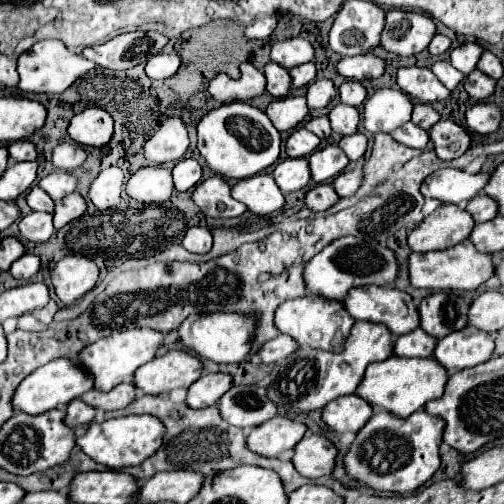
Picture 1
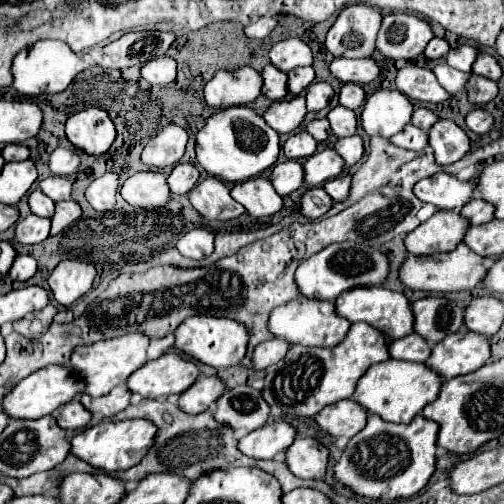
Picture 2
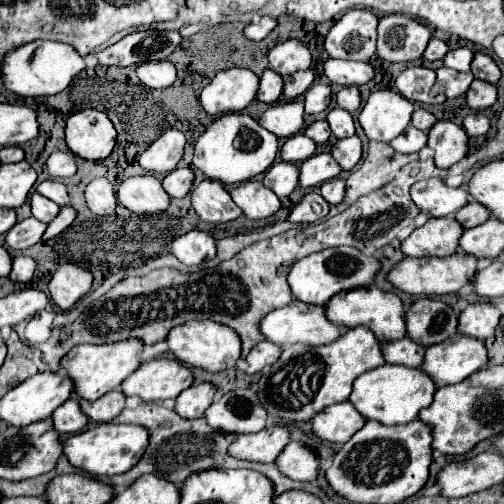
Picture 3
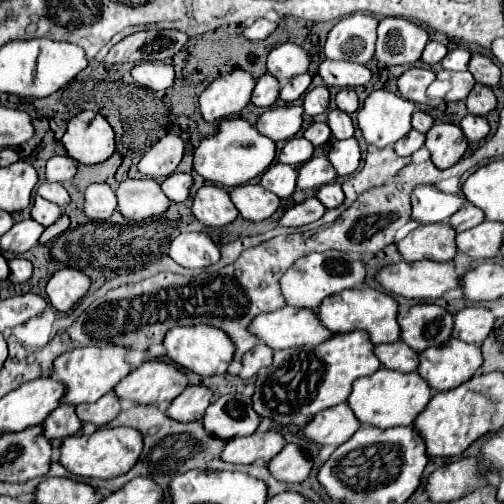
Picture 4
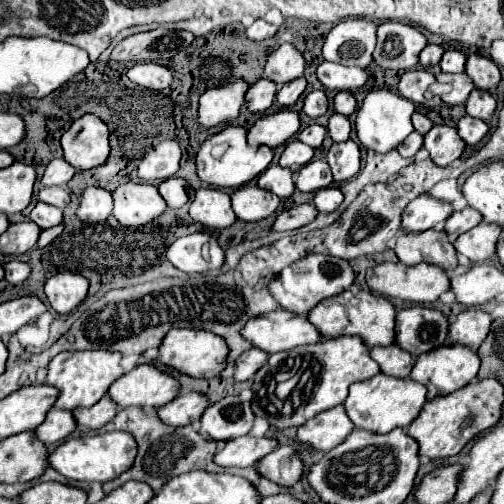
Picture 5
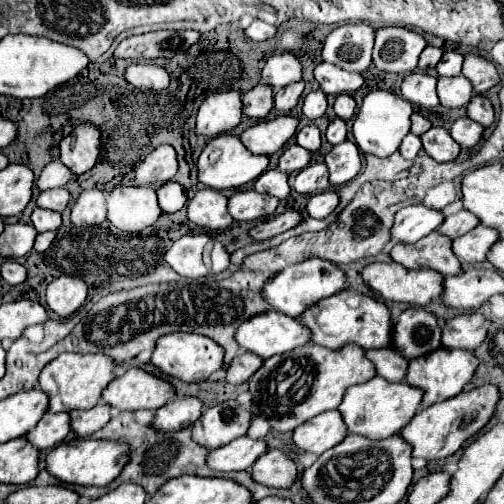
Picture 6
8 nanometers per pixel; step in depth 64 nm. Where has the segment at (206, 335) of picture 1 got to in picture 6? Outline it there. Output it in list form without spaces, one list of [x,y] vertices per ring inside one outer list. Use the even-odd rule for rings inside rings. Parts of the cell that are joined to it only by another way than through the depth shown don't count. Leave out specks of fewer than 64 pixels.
[[[176,332],[176,334],[164,334],[158,338],[150,362],[160,372],[174,376],[182,382],[202,382],[202,380],[208,380],[212,372],[222,368],[222,358],[224,358],[224,354],[220,352],[220,346],[212,344],[212,340],[208,340],[206,336]]]

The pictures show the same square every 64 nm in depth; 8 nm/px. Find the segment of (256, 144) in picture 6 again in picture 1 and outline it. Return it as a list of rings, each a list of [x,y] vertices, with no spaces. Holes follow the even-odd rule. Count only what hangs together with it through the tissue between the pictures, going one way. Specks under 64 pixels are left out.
[[[286,96],[272,100],[266,108],[266,114],[278,132],[294,130],[308,114],[306,98],[304,96]]]

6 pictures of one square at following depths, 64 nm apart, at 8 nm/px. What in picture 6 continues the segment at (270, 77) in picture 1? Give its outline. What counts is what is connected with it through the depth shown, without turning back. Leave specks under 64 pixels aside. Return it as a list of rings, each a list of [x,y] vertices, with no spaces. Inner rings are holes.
[[[264,84],[254,86],[250,92],[242,96],[244,114],[252,120],[264,120],[272,110],[272,88],[264,88]]]

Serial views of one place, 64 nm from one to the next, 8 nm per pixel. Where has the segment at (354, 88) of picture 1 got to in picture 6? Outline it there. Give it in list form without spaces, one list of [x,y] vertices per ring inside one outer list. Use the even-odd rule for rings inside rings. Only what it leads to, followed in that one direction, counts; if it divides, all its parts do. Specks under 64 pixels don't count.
[[[340,94],[336,96],[336,102],[334,102],[334,112],[338,118],[342,120],[350,120],[354,116],[354,110],[356,110],[356,102],[350,94]]]

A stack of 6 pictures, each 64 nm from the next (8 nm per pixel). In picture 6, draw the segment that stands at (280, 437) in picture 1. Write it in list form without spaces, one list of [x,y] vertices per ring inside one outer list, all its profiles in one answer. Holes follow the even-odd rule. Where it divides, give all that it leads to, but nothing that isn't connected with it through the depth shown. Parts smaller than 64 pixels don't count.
[[[240,436],[218,450],[210,450],[206,464],[208,464],[208,468],[212,468],[216,472],[248,470],[256,462],[256,458],[262,456],[266,450],[268,450],[266,442],[252,440],[248,436]]]

